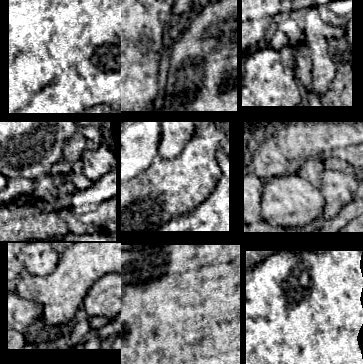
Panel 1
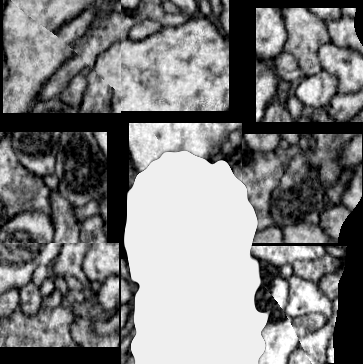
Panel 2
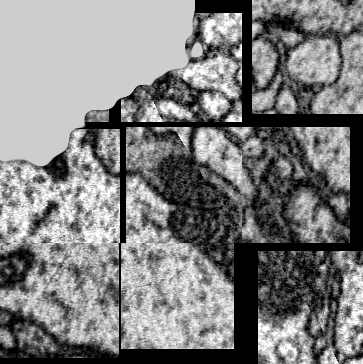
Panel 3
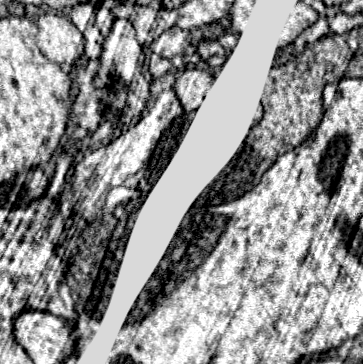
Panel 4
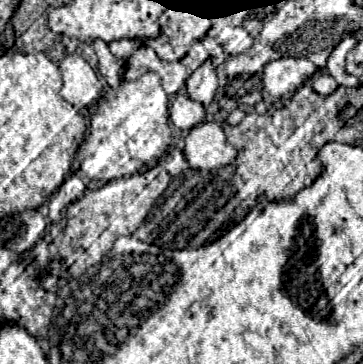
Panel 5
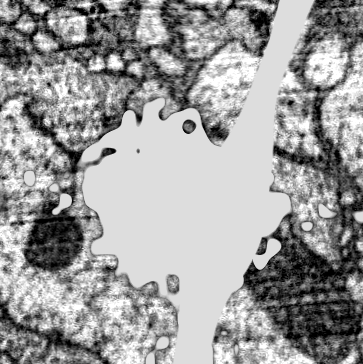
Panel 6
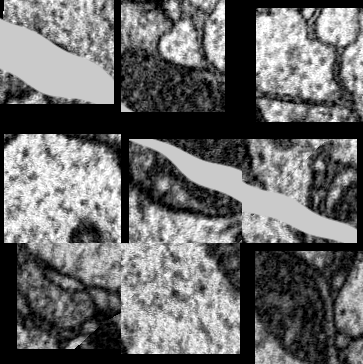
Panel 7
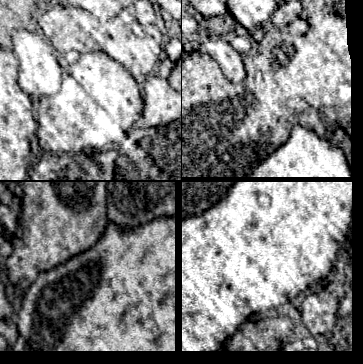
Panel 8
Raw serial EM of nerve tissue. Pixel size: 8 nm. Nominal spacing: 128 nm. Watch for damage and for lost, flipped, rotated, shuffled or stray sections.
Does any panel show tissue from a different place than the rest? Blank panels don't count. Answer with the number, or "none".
2

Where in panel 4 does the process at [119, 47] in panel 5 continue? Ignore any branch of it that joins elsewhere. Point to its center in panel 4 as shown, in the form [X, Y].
[104, 17]

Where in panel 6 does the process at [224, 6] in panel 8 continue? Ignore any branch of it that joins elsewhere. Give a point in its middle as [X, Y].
[113, 0]

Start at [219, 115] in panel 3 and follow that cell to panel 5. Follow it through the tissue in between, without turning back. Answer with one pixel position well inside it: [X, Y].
[201, 88]

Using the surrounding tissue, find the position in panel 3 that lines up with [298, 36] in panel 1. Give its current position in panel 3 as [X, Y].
[270, 158]

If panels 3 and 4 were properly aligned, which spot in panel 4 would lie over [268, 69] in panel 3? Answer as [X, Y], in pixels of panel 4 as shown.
[113, 45]

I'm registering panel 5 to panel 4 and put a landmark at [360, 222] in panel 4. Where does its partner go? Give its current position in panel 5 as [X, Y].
[328, 287]

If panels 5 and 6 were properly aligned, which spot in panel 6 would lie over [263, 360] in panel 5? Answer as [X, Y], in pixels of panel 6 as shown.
[88, 317]

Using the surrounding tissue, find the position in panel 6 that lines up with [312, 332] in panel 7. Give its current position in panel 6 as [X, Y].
[340, 342]

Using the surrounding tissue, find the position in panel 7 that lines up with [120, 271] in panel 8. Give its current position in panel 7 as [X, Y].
[213, 260]

